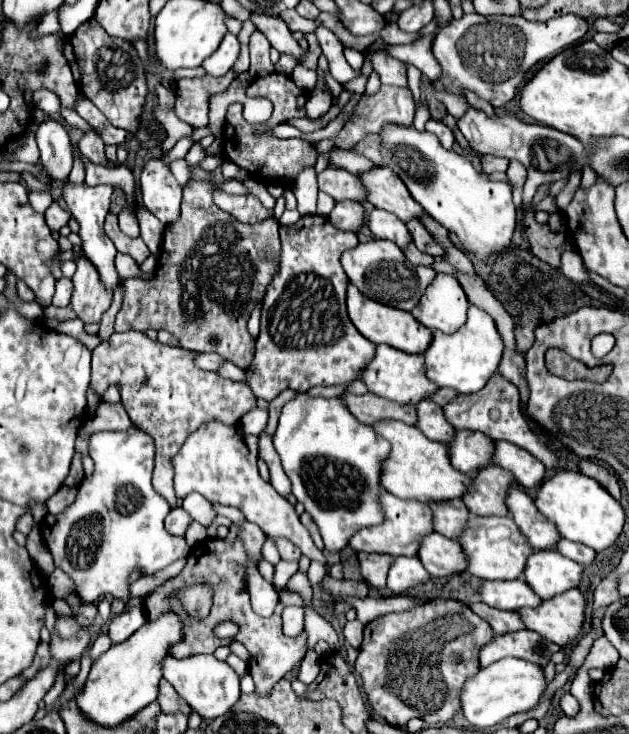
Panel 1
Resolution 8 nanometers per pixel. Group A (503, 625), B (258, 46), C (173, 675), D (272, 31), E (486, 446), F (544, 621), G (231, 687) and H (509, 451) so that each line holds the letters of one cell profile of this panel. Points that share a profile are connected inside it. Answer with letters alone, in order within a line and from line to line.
A
B
C G
D
E
F
H

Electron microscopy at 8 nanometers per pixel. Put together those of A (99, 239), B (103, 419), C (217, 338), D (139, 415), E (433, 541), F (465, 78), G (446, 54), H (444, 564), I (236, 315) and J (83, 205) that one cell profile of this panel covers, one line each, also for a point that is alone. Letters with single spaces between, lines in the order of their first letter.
A J
B
C I
D
E H
F G

